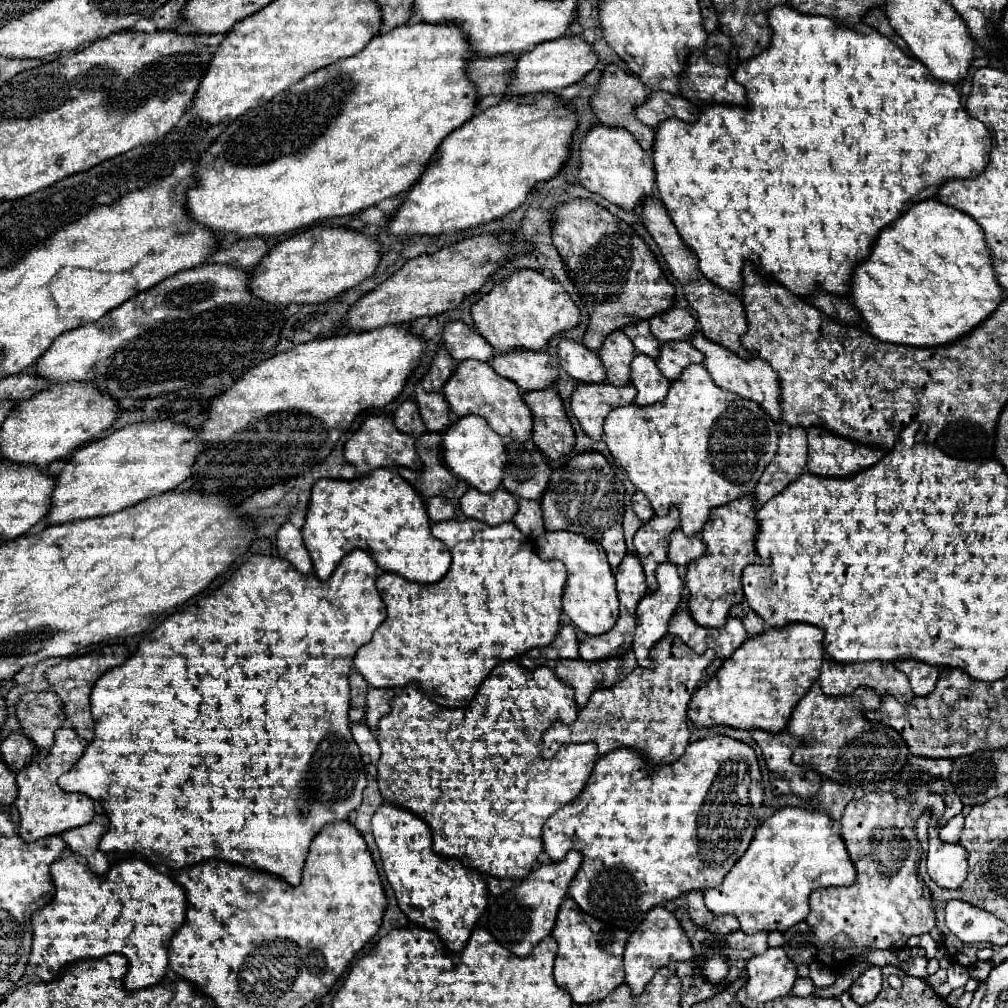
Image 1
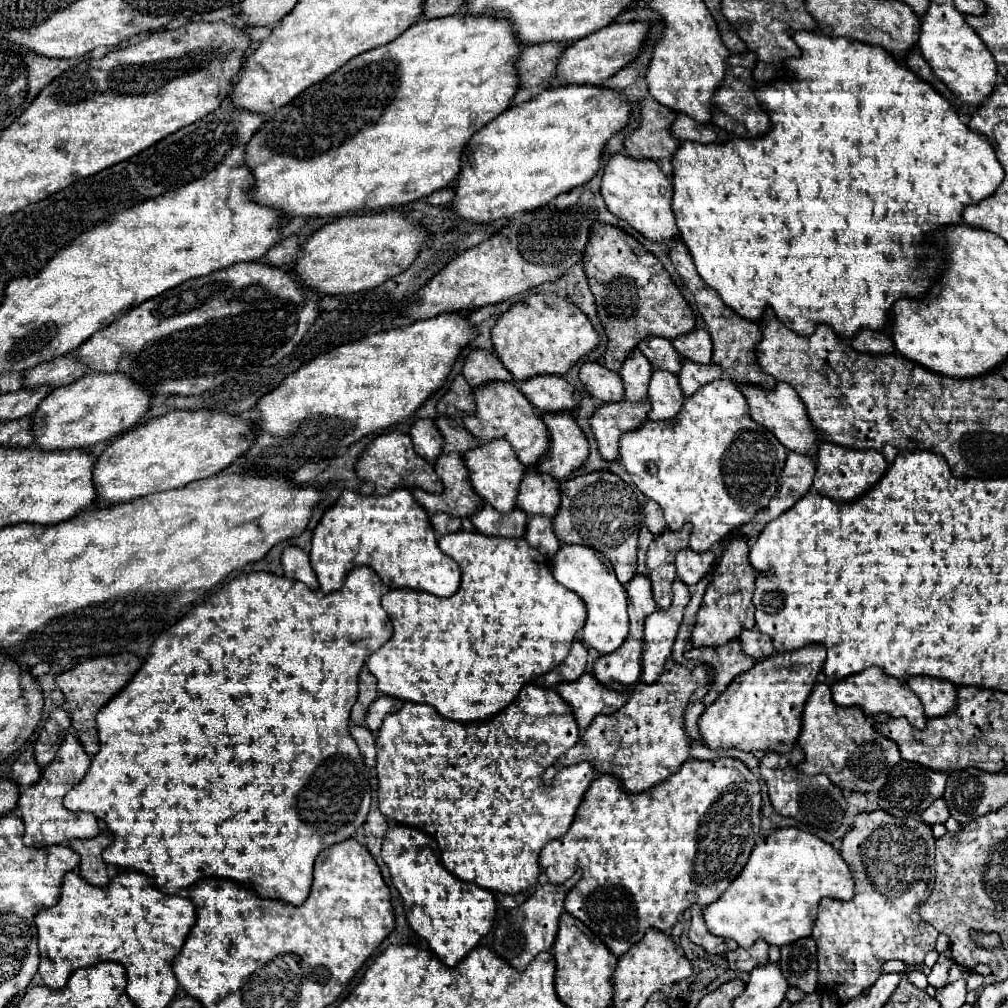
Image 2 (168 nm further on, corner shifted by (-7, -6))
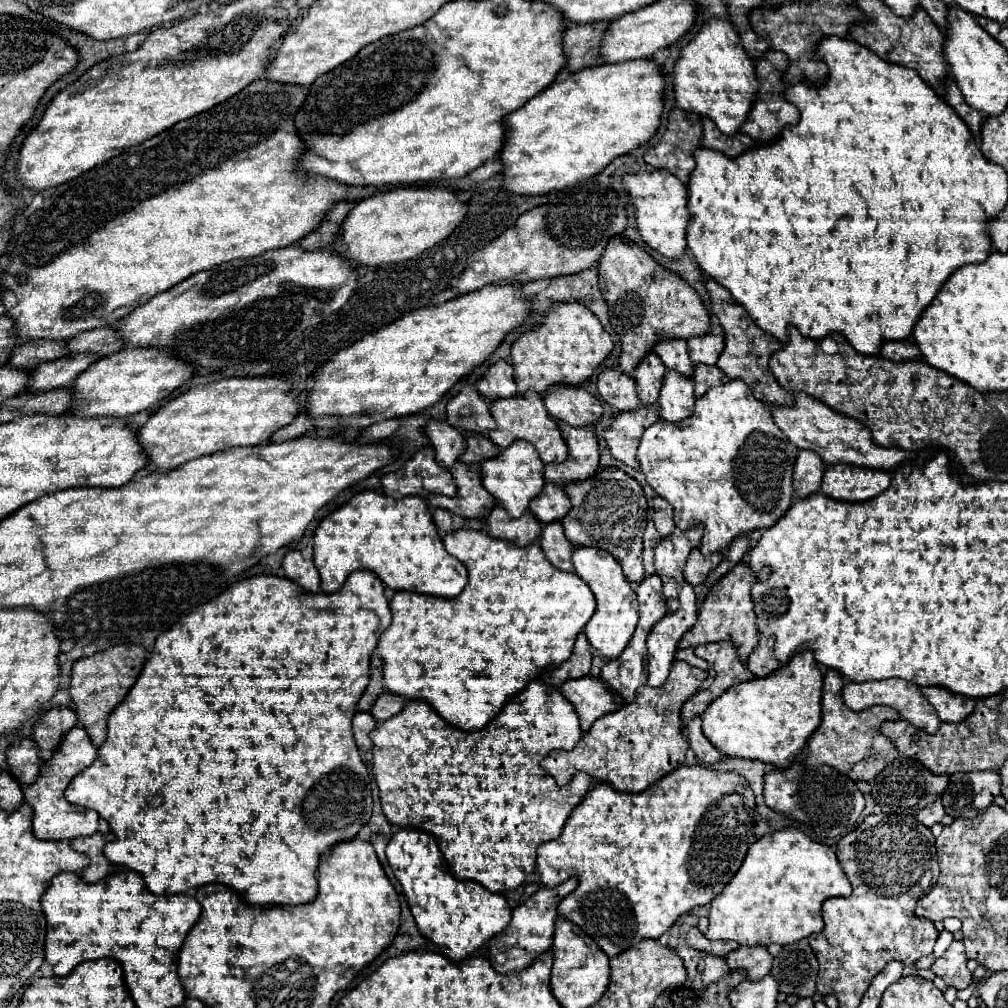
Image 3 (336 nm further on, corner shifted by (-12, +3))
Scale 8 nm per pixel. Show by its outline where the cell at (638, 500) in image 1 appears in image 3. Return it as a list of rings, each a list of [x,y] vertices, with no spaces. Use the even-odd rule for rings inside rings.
[[[658,495],[652,501],[652,509],[654,509],[654,525],[656,525],[658,533],[662,537],[666,537],[668,533],[672,533],[676,529],[676,525],[674,525],[674,511],[666,503],[666,499],[662,499]]]

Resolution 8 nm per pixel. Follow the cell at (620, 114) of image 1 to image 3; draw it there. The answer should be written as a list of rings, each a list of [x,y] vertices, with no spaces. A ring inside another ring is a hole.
[[[674,109],[668,119],[668,129],[662,141],[644,155],[646,165],[668,169],[684,185],[694,171],[692,153],[702,147],[702,123],[698,115]]]

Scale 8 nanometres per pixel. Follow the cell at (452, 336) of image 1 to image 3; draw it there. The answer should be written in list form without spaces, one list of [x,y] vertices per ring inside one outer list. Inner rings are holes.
[[[498,361],[490,365],[488,373],[476,383],[476,391],[490,401],[518,395],[512,365],[508,365],[506,361]]]

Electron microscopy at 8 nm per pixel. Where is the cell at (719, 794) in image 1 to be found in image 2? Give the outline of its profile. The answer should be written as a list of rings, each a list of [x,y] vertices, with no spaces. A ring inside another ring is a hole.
[[[725,756],[713,762],[691,758],[665,784],[637,794],[627,792],[615,776],[601,774],[589,786],[569,832],[541,850],[539,864],[553,884],[565,882],[581,866],[583,878],[567,894],[565,910],[621,956],[643,938],[647,928],[669,930],[689,906],[715,902],[747,864],[759,836],[759,820],[759,778],[737,758]]]

